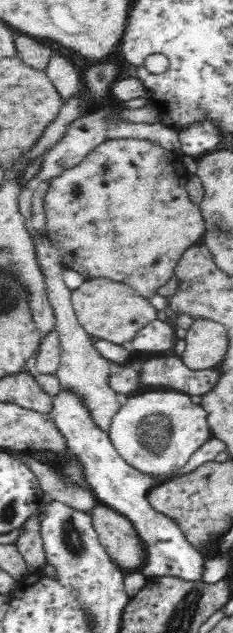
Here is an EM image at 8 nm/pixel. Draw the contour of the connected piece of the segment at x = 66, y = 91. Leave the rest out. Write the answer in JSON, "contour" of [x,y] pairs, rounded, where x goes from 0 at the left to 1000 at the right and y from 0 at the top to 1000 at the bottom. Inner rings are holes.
{"contour":[[[223,84],[215,100],[197,106],[197,118],[258,147],[266,163],[292,163],[292,156],[309,156],[352,141],[352,115],[335,112],[335,106],[318,106],[292,93],[258,90],[249,84]]]}

